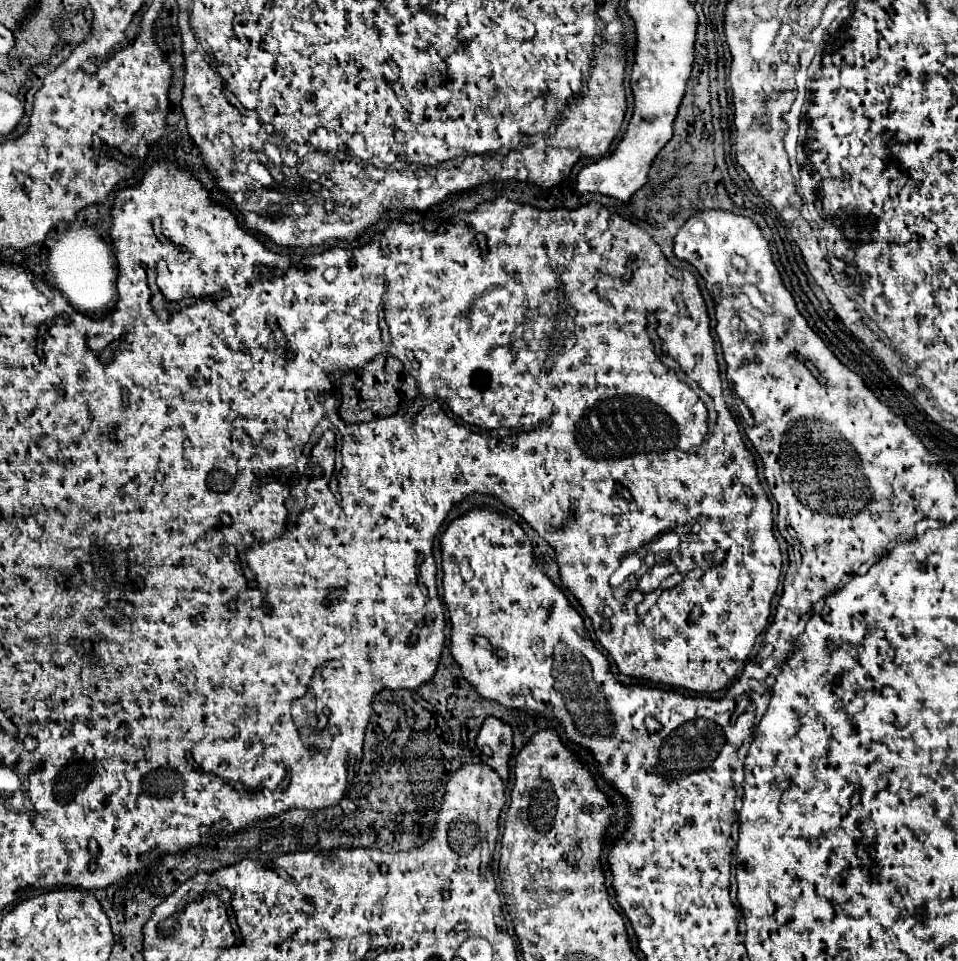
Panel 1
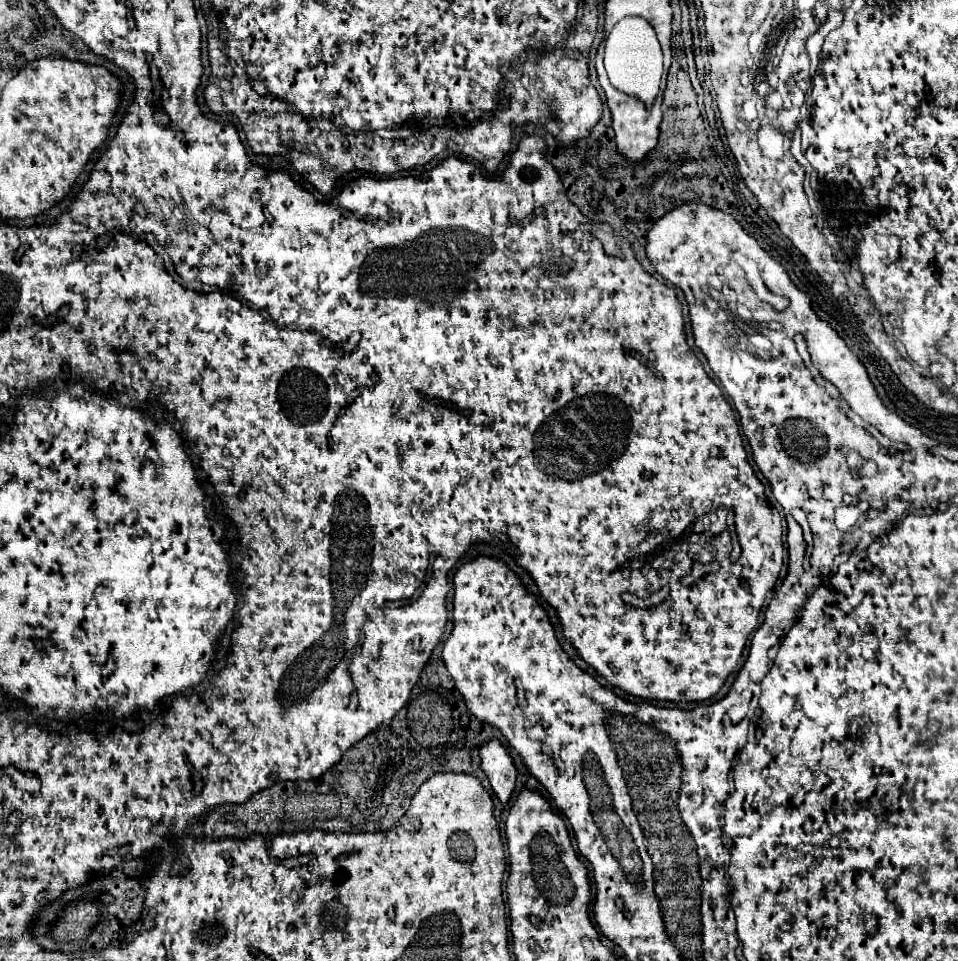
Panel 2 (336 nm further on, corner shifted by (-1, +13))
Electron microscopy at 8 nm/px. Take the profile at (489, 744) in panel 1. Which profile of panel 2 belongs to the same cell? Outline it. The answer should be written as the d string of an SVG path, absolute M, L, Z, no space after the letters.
M490 739L480 747L480 759L496 797L506 805L516 785L516 767L510 753L498 739Z

